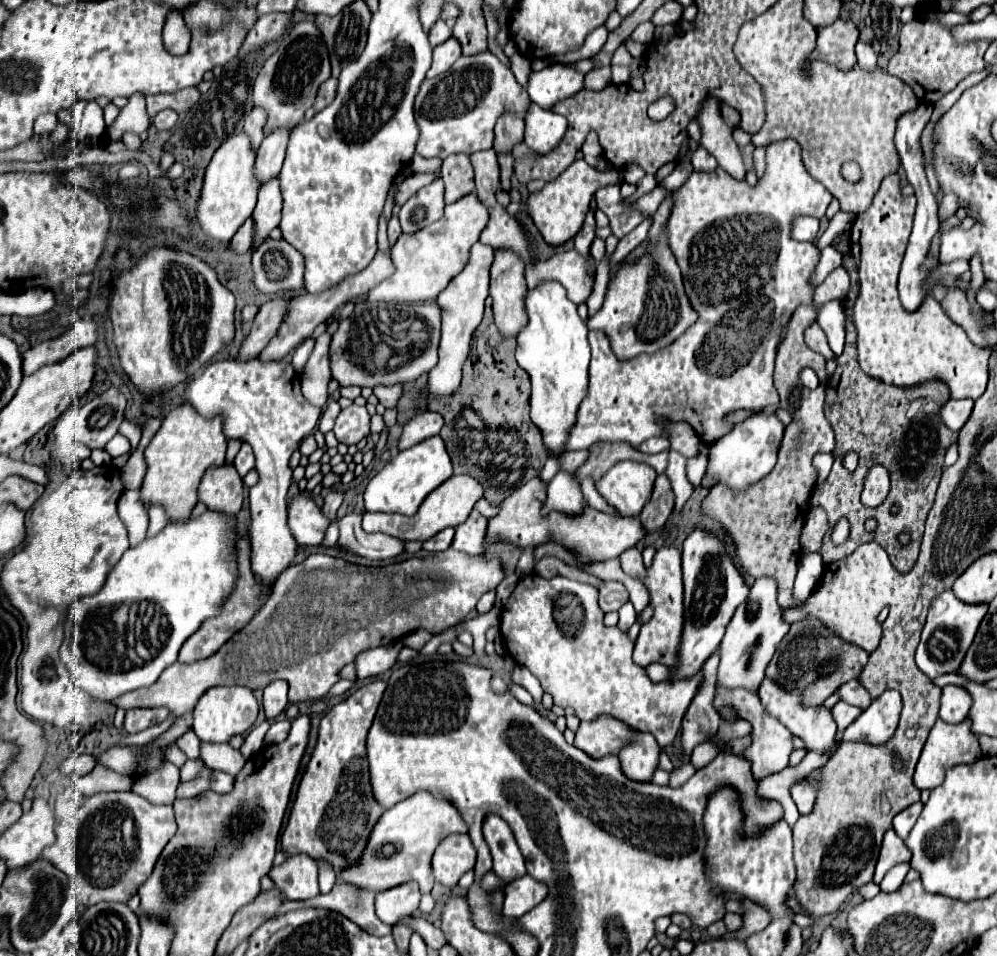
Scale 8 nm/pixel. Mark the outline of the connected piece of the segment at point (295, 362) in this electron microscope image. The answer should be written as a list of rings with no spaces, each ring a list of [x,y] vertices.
[[[309,337],[296,348],[292,358],[292,365],[297,373],[302,373],[303,367],[313,351],[315,341],[315,339]]]

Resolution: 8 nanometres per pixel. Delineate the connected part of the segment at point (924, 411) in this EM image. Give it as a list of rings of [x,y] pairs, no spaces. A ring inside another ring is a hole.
[[[847,253],[843,259],[843,267],[851,273],[851,291],[845,299],[847,307],[847,343],[845,351],[837,357],[837,371],[827,383],[827,399],[825,399],[825,417],[835,431],[835,463],[833,469],[823,485],[813,491],[811,503],[821,505],[829,515],[829,527],[837,523],[839,517],[847,517],[851,523],[851,535],[843,545],[833,545],[829,535],[825,535],[821,545],[823,563],[829,565],[837,559],[847,557],[853,553],[859,543],[877,541],[889,555],[893,567],[899,573],[909,573],[917,561],[919,545],[923,537],[923,525],[927,513],[933,505],[935,491],[941,477],[943,455],[945,449],[957,439],[957,433],[947,429],[941,423],[939,407],[949,399],[949,389],[939,383],[925,383],[921,387],[889,387],[871,379],[857,367],[857,351],[855,351],[855,327],[851,323],[851,307],[859,295],[859,281],[857,281],[857,267],[855,259]],[[855,451],[859,455],[859,465],[853,473],[843,467],[845,453]],[[873,463],[881,463],[891,475],[891,491],[887,499],[879,507],[865,507],[859,499],[863,489],[863,477]],[[867,517],[877,519],[875,533],[865,533],[863,523]],[[909,527],[911,541],[907,545],[899,543],[899,533]]]

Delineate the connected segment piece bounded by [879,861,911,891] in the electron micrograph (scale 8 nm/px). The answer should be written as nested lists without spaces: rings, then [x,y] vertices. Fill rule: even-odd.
[[[909,861],[897,863],[897,865],[883,877],[883,881],[879,883],[879,887],[881,887],[883,891],[895,891],[895,889],[899,889],[909,869],[911,869],[911,867],[909,867]]]

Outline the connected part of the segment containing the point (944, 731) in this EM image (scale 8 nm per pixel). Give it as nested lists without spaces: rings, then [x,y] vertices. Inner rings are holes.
[[[969,717],[963,719],[961,723],[957,725],[949,725],[945,723],[943,719],[939,719],[931,733],[929,733],[929,739],[921,751],[921,757],[919,757],[919,763],[917,763],[917,769],[915,769],[915,785],[923,791],[923,789],[935,789],[937,785],[943,783],[943,775],[949,767],[953,765],[959,765],[959,763],[973,763],[981,757],[981,749],[979,749],[979,741],[977,737],[973,735],[973,731],[969,731]]]

